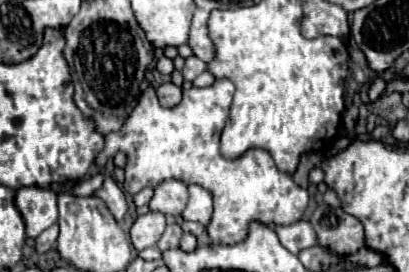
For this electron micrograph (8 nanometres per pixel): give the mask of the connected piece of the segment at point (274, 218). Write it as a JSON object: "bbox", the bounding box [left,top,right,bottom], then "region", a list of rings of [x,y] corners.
{"bbox":[95,79,309,243],"region":[[[221,79],[205,89],[191,87],[183,91],[183,101],[173,109],[165,109],[159,105],[155,89],[147,87],[123,127],[105,135],[105,147],[95,159],[97,165],[103,167],[107,159],[123,151],[127,155],[123,187],[131,195],[145,187],[157,187],[167,179],[209,189],[215,199],[213,219],[207,227],[213,243],[241,243],[251,221],[265,225],[291,225],[299,221],[309,205],[307,189],[299,187],[291,175],[279,171],[267,151],[251,149],[239,159],[225,159],[219,153],[219,135],[229,117],[233,93],[233,83]]]}

